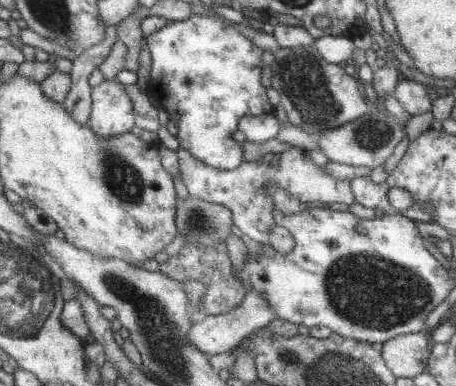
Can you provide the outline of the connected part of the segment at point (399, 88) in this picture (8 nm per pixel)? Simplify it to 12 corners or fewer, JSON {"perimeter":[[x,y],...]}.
{"perimeter":[[400,78],[393,97],[410,116],[431,111],[432,92]]}

